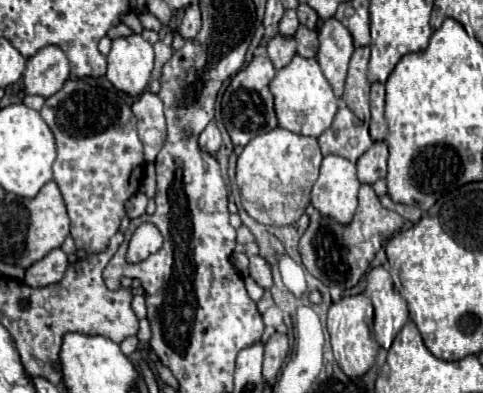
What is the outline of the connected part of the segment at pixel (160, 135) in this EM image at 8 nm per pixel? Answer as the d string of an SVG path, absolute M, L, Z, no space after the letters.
M148 90L142 92L132 104L132 112L138 120L138 136L144 144L146 162L154 162L166 138L164 112L158 94L152 94Z

